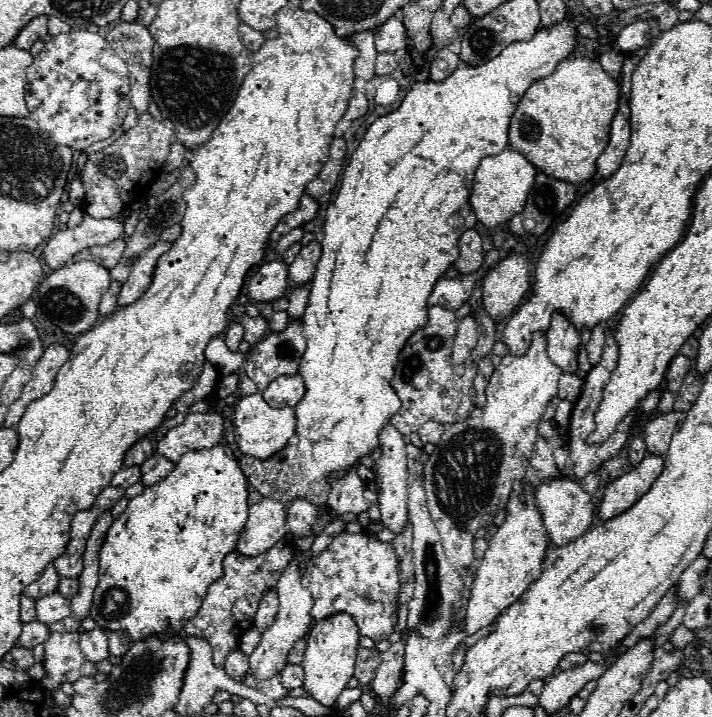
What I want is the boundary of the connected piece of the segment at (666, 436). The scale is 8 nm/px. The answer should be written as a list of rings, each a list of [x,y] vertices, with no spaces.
[[[669,411],[653,417],[645,425],[645,435],[643,435],[647,449],[655,455],[665,455],[669,449],[669,441],[673,433],[679,429],[679,425],[683,423],[683,419],[685,419],[683,411]]]

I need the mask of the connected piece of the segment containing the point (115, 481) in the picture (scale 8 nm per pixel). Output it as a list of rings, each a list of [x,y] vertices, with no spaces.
[[[135,465],[135,467],[123,467],[113,479],[111,479],[111,485],[119,485],[123,489],[131,487],[133,483],[141,481],[141,469]]]

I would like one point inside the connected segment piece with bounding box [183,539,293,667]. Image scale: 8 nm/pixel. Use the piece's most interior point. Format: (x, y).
(228, 609)

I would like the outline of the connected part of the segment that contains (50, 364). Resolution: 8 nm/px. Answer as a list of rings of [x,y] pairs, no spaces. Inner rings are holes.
[[[51,345],[45,349],[43,357],[37,361],[37,365],[33,367],[33,377],[31,381],[23,387],[21,397],[11,405],[5,423],[7,427],[13,427],[19,423],[19,419],[23,417],[27,405],[43,395],[47,395],[53,389],[55,383],[55,375],[61,369],[61,365],[69,359],[69,351],[63,345]]]

